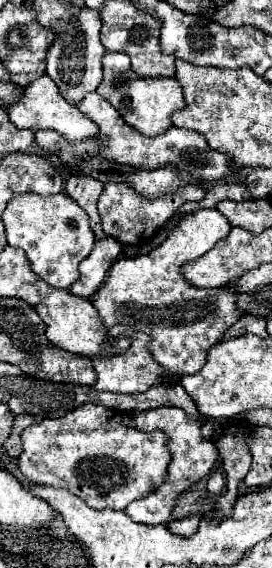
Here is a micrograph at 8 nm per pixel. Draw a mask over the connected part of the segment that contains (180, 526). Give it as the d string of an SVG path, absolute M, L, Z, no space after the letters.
M190 514L188 520L184 520L184 518L168 520L168 528L178 536L186 536L188 538L198 530L198 522L200 522L200 514Z

